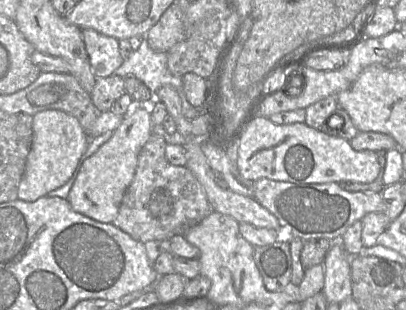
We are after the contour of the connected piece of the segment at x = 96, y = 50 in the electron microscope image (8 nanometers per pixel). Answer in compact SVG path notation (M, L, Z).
M91 28L82 29L82 35L94 75L97 78L113 75L115 70L119 68L125 60L120 53L119 41L114 37L106 36Z

